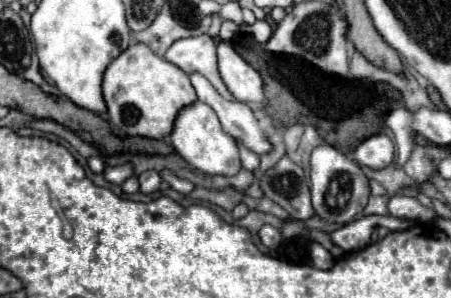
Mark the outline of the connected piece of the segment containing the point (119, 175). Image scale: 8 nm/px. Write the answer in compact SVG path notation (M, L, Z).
M129 163L121 165L121 167L105 167L105 171L103 171L103 177L109 183L117 183L117 185L121 185L129 175L133 175L133 167Z

